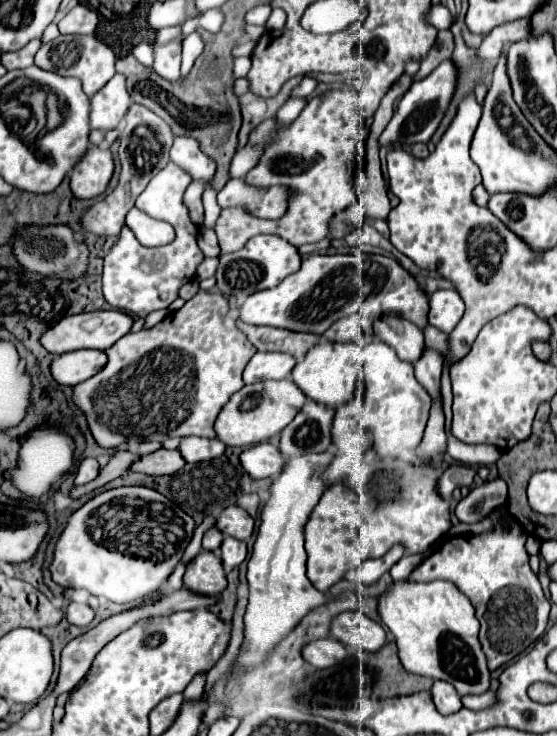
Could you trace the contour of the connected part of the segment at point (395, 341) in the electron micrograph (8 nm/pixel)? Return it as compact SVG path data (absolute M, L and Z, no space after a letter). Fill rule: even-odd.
M384 314L374 322L374 338L392 346L400 360L414 362L424 350L422 330L398 314Z

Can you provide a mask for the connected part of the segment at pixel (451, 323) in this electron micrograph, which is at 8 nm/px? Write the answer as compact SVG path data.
M436 290L430 294L428 324L438 328L440 332L452 332L462 314L464 302L460 300L460 296L456 296L456 290Z

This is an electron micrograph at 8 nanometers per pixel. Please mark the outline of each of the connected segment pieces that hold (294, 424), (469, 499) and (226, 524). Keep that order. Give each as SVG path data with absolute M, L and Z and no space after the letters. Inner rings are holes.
M308 400L298 416L280 432L280 454L290 458L308 452L326 452L332 446L332 418L334 408Z
M502 478L486 481L474 488L466 498L462 498L454 510L456 518L464 524L476 524L484 520L490 512L504 506L508 500L508 488Z
M228 506L216 518L216 528L226 536L246 540L254 530L254 518L240 506Z

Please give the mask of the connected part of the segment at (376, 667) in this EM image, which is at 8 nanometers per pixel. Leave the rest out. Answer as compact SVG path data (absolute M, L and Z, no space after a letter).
M388 634L388 640L380 652L372 652L366 656L366 672L364 672L364 690L372 698L392 698L406 696L432 688L432 680L410 674L398 660L396 642Z

